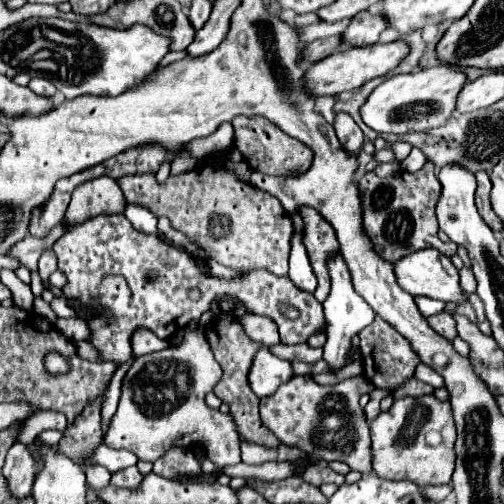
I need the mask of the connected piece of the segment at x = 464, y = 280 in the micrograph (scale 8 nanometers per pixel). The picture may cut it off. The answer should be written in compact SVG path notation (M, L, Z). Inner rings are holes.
M468 267L460 269L460 283L462 283L462 289L468 291L468 295L476 291L476 279L474 279L472 269L468 269Z

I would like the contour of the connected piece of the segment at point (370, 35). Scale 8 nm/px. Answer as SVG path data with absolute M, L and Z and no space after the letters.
M362 11L362 15L350 19L350 25L340 33L340 37L342 43L350 47L366 47L366 45L374 45L384 29L386 23L382 23L382 15L372 17L368 11Z

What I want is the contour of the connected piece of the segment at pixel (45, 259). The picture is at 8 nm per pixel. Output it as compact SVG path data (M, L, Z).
M44 251L44 253L42 253L42 257L40 257L40 261L38 261L38 271L40 271L40 277L44 279L46 287L52 289L52 291L56 293L56 297L62 297L62 291L60 291L60 289L48 285L48 275L52 275L52 273L56 271L56 255L54 255L52 251Z

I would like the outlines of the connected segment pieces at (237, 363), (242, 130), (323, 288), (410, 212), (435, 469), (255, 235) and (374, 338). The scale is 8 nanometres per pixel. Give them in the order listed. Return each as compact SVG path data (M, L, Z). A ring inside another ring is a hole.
M220 315L218 319L214 319L208 327L206 327L206 337L212 345L212 351L216 355L216 361L222 365L224 369L224 375L222 379L218 381L218 385L214 387L214 395L218 399L222 399L222 403L228 403L230 405L230 413L234 415L234 421L238 425L238 433L244 437L244 439L250 439L252 443L260 443L264 447L270 447L270 449L276 449L280 443L278 443L278 437L260 421L260 415L258 415L258 397L254 395L254 391L250 389L250 383L248 383L248 371L250 371L250 365L254 361L254 355L264 347L262 343L256 343L252 341L242 325L232 319L230 315Z
M240 115L232 121L232 125L234 125L234 145L240 149L240 153L244 153L246 163L250 163L254 171L286 177L290 171L296 171L296 175L302 175L302 171L306 173L310 169L312 157L314 157L312 149L302 141L288 137L280 127L276 127L266 117Z
M312 207L300 209L300 215L304 217L304 245L310 255L312 269L318 277L318 287L314 291L314 297L318 301L324 301L330 291L330 277L326 275L326 251L338 251L338 239L334 227Z
M432 163L418 173L402 171L390 179L382 179L376 173L364 173L358 189L362 199L362 229L368 239L372 239L374 249L384 261L396 263L404 257L404 253L424 247L442 247L442 253L448 257L456 253L456 243L444 243L438 239L436 203L442 187Z
M434 395L400 397L388 411L382 411L370 423L372 435L372 469L382 479L406 479L420 487L444 485L454 471L456 423L450 403L438 401Z
M208 163L178 177L170 175L164 183L158 183L154 173L122 177L118 183L128 201L142 203L152 209L156 217L168 217L174 229L186 233L218 263L234 271L268 269L286 275L290 237L294 233L290 215L270 193L250 183L242 183L242 179L230 171Z
M376 317L368 327L360 331L360 349L362 355L368 357L368 371L364 371L364 377L378 389L386 389L394 393L404 383L408 383L414 377L414 369L420 363L418 353L412 349L410 341L402 337L390 323Z

